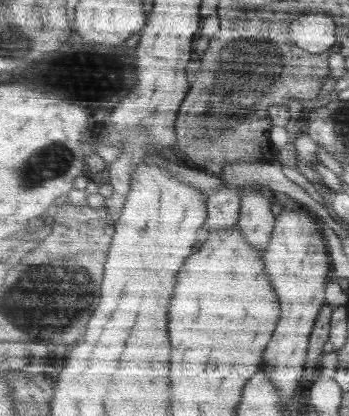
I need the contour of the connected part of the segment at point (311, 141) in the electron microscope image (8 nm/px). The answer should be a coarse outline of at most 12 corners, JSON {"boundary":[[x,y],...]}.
{"boundary":[[304,131],[295,139],[298,170],[323,191],[332,192],[317,170],[319,145]]}

